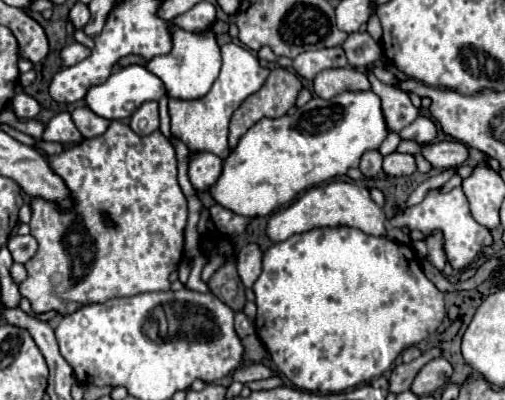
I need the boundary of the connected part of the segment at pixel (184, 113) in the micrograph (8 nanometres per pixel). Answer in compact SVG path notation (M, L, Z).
M225 44L221 46L221 54L223 54L221 74L213 82L211 90L203 98L195 98L195 100L169 98L169 116L171 116L171 134L177 136L181 142L185 142L189 148L213 152L219 158L225 158L229 154L229 144L227 144L229 118L249 94L257 92L263 86L269 70L259 66L259 60L243 46Z

